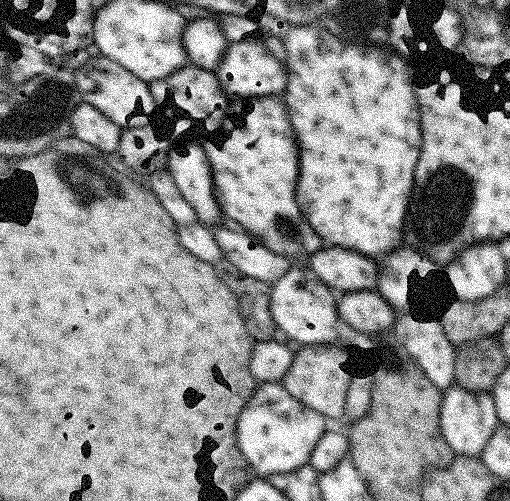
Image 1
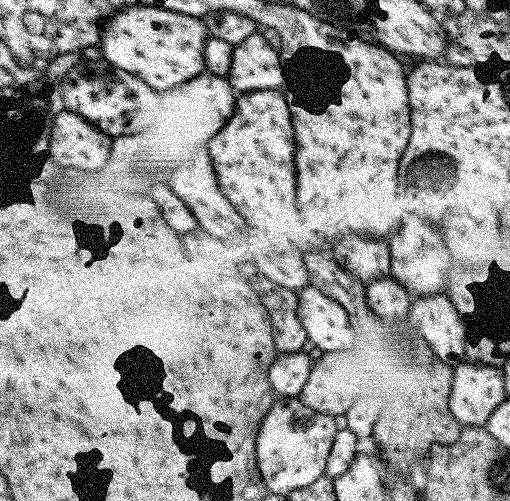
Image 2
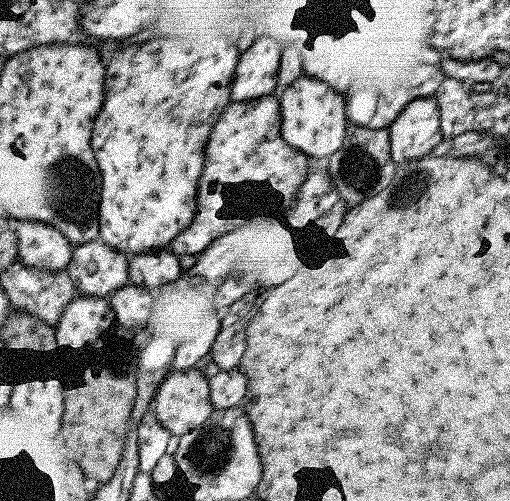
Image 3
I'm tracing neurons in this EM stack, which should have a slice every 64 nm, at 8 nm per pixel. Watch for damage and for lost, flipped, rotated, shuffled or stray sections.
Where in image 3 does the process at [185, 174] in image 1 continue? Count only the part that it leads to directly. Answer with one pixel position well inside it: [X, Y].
[317, 198]

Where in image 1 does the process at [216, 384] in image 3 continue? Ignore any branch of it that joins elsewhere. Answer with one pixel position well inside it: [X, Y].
[270, 359]

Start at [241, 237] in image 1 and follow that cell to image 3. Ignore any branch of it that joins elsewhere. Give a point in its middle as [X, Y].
[243, 278]

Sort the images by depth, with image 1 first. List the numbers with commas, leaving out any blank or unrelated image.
1, 2, 3

